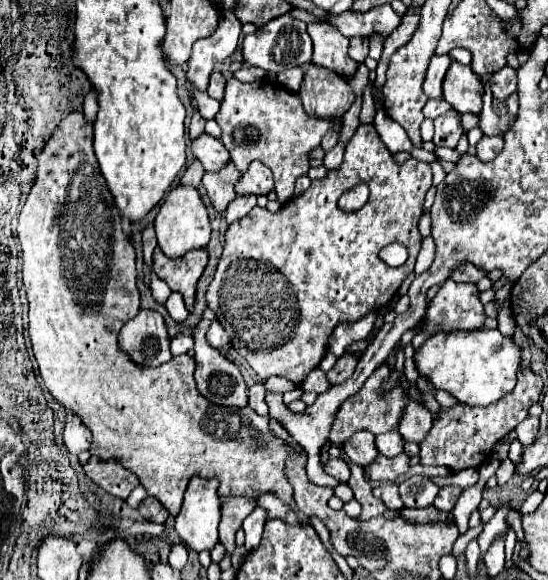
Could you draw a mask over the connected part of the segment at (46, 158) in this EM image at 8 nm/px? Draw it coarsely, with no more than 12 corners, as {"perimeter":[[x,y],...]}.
{"perimeter":[[68,114],[18,218],[48,392],[176,516],[292,504],[286,446],[214,406],[194,360],[118,348],[134,246]]}

